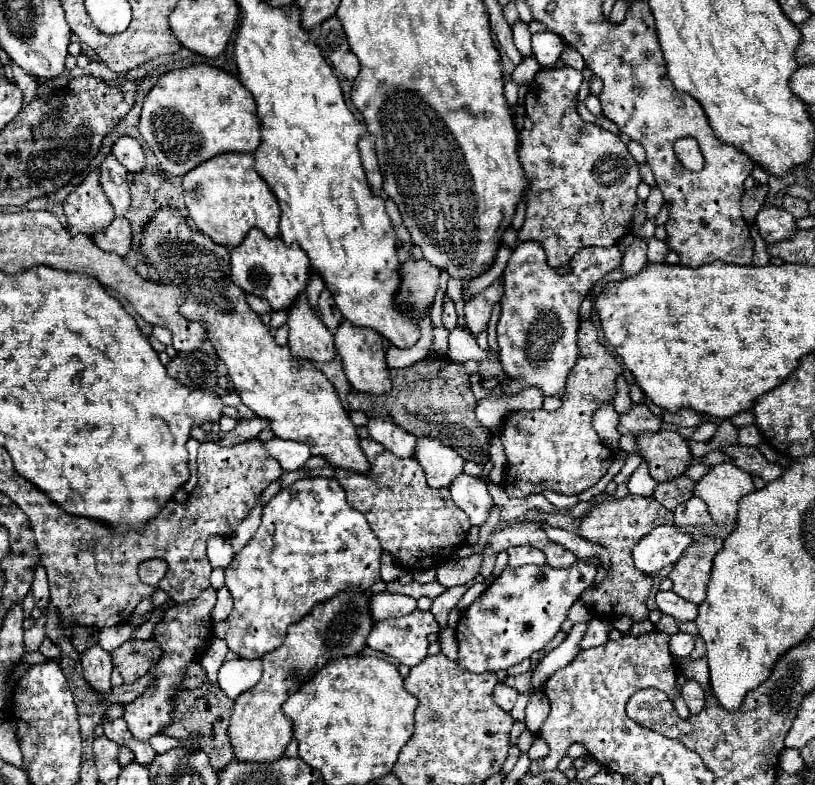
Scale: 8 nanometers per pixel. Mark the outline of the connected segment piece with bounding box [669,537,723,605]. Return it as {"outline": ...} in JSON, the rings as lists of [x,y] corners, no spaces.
{"outline":[[[701,537],[691,543],[681,559],[673,565],[669,579],[673,581],[673,591],[683,599],[699,605],[707,595],[707,583],[713,567],[713,557],[723,547],[719,537]]]}

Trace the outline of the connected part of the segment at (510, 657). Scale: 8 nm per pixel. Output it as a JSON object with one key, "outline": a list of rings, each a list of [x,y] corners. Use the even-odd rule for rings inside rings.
{"outline":[[[589,557],[579,559],[565,569],[553,569],[549,565],[505,567],[487,591],[463,611],[457,625],[457,663],[471,673],[495,673],[541,651],[561,629],[571,605],[587,587],[591,587],[599,565],[601,561],[597,557]]]}

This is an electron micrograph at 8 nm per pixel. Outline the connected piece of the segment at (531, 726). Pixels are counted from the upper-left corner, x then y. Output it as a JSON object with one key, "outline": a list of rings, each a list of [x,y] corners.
{"outline":[[[539,691],[537,695],[531,697],[529,705],[527,705],[527,719],[525,719],[525,725],[527,729],[537,735],[539,731],[539,725],[545,721],[545,717],[549,715],[549,701],[547,697],[543,695],[543,691]]]}

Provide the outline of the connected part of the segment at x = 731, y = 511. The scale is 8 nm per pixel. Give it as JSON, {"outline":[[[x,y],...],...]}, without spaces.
{"outline":[[[731,463],[715,465],[701,481],[695,483],[695,495],[709,507],[717,525],[737,521],[739,501],[755,489],[751,475]]]}

